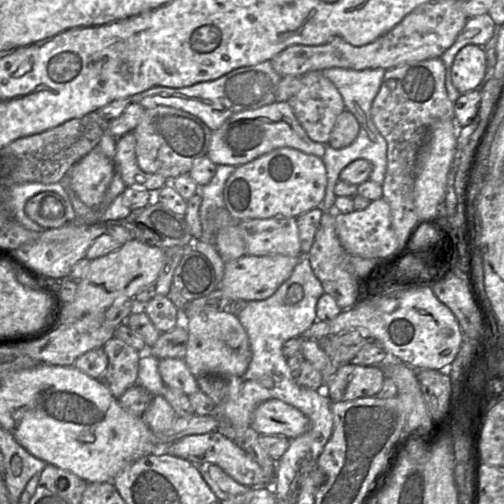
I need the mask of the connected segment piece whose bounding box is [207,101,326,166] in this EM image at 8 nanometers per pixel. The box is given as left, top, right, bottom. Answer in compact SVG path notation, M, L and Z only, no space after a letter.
M288 101L238 112L213 131L207 156L216 165L240 166L277 148L288 147L322 158L326 144L311 140Z

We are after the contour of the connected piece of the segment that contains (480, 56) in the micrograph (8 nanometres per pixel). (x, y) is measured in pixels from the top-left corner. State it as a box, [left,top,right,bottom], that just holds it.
[452,44,486,94]

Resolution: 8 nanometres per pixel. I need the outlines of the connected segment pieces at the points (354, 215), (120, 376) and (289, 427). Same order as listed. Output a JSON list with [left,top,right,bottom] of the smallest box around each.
[[335,197,399,259],[97,337,141,399],[251,399,310,440]]

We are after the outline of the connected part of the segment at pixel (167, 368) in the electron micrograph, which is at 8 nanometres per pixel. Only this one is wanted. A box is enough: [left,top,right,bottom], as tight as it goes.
[159,358,199,396]

